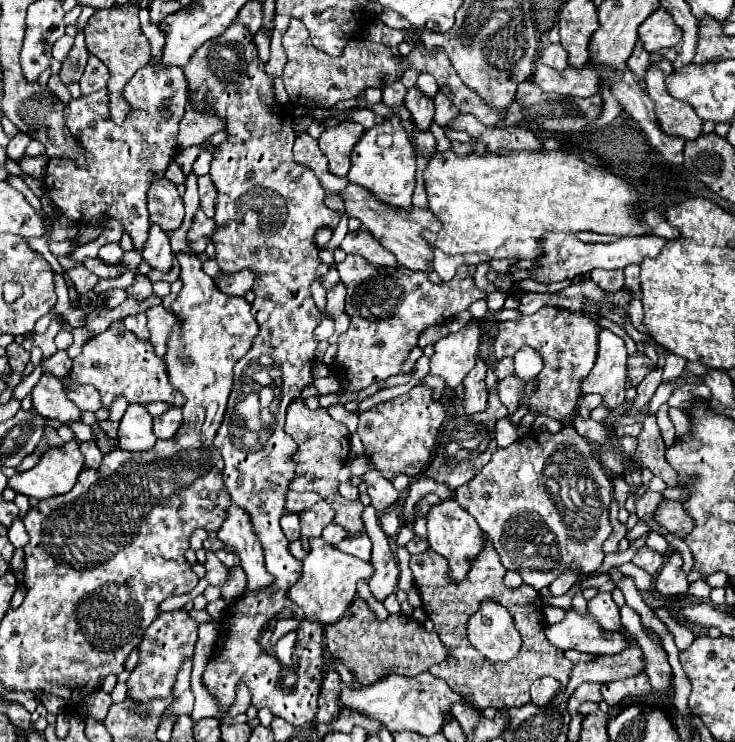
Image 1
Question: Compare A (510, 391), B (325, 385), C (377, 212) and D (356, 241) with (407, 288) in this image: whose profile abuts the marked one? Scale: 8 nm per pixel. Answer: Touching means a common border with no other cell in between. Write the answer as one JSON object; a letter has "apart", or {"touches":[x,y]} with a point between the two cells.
{"A":"apart","B":{"touches":[338,379]},"C":{"touches":[412,269]},"D":{"touches":[367,260]}}

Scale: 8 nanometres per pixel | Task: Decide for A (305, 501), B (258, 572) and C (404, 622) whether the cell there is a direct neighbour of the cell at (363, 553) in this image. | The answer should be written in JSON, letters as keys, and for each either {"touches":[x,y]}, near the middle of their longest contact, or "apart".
{"A":"apart","B":"apart","C":"apart"}

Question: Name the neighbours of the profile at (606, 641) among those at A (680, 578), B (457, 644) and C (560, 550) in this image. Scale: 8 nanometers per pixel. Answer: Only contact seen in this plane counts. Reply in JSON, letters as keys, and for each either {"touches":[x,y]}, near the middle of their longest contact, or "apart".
{"A":"apart","B":{"touches":[549,642]},"C":"apart"}

